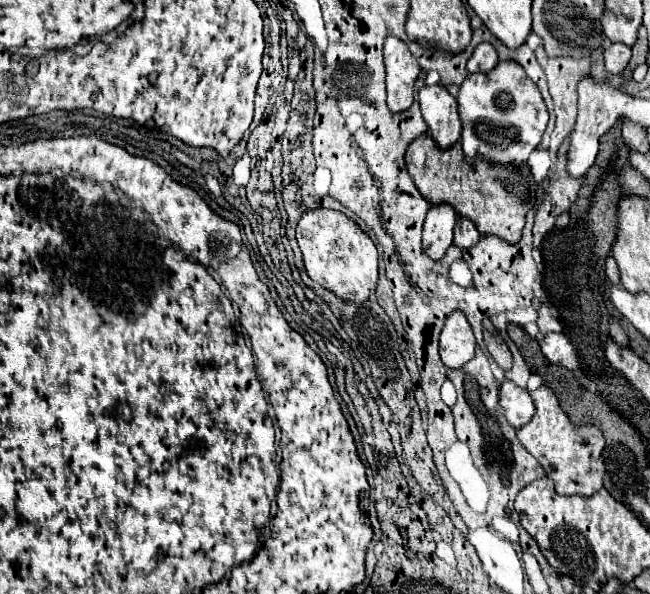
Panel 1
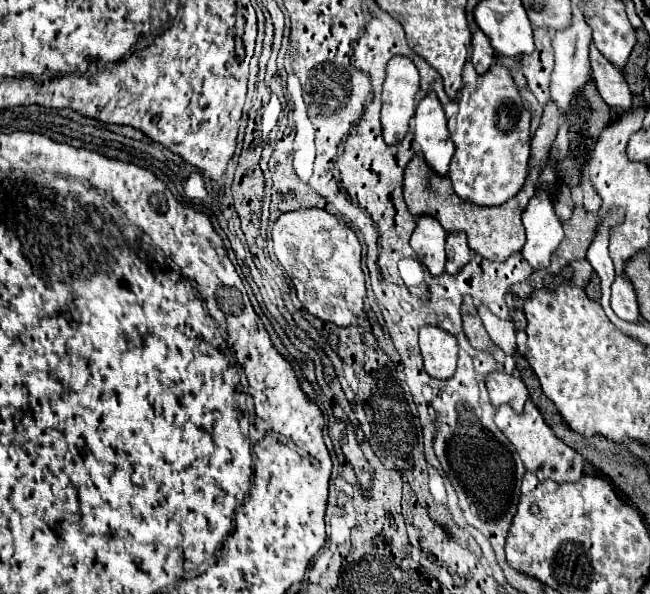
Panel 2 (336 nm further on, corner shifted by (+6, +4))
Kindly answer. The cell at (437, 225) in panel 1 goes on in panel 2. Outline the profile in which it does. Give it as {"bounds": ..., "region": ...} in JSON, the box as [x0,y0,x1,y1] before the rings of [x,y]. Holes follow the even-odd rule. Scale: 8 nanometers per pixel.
{"bounds":[410,216,446,276],"region":[[[418,216],[418,224],[412,232],[410,246],[416,252],[418,260],[430,270],[432,276],[438,276],[444,272],[444,262],[446,262],[446,252],[444,252],[444,242],[446,242],[446,230],[440,226],[438,220],[432,216]]]}

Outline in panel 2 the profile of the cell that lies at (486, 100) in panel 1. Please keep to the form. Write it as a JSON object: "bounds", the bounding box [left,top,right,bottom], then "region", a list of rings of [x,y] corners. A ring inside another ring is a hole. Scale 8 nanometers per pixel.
{"bounds":[448,64,530,206],"region":[[[494,64],[486,74],[478,76],[474,84],[464,84],[458,92],[458,112],[448,120],[450,136],[456,144],[456,154],[450,162],[448,176],[460,198],[478,206],[498,206],[516,196],[528,174],[530,158],[530,114],[522,106],[520,92],[512,74],[502,64]]]}

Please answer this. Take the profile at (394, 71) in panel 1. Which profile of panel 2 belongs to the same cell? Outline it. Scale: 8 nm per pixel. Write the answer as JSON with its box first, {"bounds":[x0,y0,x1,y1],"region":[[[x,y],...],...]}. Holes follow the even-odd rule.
{"bounds":[382,56,420,144],"region":[[[392,56],[386,66],[382,90],[382,136],[384,142],[396,144],[408,132],[414,114],[414,94],[420,88],[420,78],[414,62],[408,56]]]}

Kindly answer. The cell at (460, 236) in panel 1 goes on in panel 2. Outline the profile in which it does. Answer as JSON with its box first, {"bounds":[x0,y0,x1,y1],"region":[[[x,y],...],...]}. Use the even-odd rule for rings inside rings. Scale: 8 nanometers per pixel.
{"bounds":[446,232,470,274],"region":[[[464,232],[448,234],[446,238],[446,274],[456,274],[470,260],[470,246]]]}

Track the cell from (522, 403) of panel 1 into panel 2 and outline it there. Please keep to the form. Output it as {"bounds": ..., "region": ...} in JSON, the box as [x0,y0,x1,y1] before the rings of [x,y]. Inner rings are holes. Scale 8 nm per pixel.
{"bounds":[486,372,528,412],"region":[[[504,372],[488,374],[486,388],[488,388],[494,408],[498,408],[500,404],[510,404],[514,410],[522,412],[522,406],[528,400],[528,390],[526,390],[524,382],[516,376],[504,374]]]}

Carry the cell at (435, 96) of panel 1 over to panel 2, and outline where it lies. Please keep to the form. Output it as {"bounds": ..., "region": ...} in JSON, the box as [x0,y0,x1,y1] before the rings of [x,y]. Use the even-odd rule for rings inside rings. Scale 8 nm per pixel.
{"bounds":[414,92,454,176],"region":[[[428,92],[418,104],[414,114],[414,136],[428,166],[436,174],[446,176],[448,164],[454,156],[454,142],[450,138],[446,114],[436,98],[436,92]]]}

